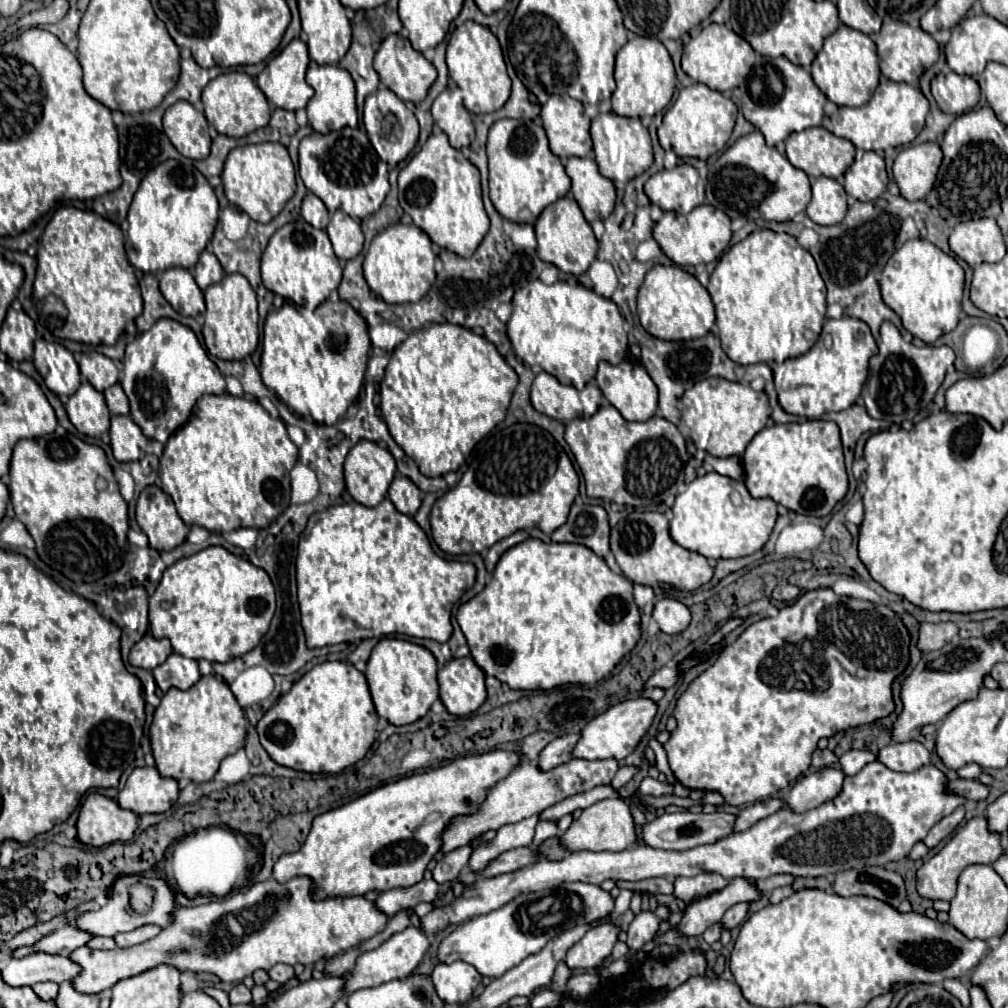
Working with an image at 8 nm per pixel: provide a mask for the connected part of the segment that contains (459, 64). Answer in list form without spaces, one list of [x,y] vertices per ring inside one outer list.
[[[465,21],[451,33],[447,43],[447,67],[449,77],[461,87],[463,103],[471,113],[491,113],[509,99],[511,79],[507,75],[507,67],[503,61],[503,53],[497,37],[475,21]]]

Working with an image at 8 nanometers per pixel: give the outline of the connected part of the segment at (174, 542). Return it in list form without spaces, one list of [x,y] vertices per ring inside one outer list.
[[[149,485],[137,499],[137,523],[149,537],[149,545],[157,551],[171,551],[187,539],[189,527],[177,515],[167,493],[157,485]]]

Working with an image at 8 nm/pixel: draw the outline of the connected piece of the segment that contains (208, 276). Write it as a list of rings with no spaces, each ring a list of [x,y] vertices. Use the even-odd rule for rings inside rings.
[[[205,249],[193,269],[193,277],[199,285],[199,289],[207,289],[209,285],[213,283],[219,283],[223,279],[223,269],[221,269],[221,263],[219,259],[215,257],[215,253],[211,253],[211,249]]]

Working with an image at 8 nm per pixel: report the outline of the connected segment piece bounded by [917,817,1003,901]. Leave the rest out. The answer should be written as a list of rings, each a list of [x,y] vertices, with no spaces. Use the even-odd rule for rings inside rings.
[[[975,817],[971,821],[967,821],[947,843],[941,851],[937,851],[931,859],[927,859],[919,871],[917,871],[917,893],[925,899],[945,899],[951,901],[955,897],[955,889],[957,889],[957,877],[959,873],[973,863],[993,863],[1001,857],[1003,849],[1001,849],[1001,841],[999,835],[989,833],[987,831],[987,821],[985,817]]]

